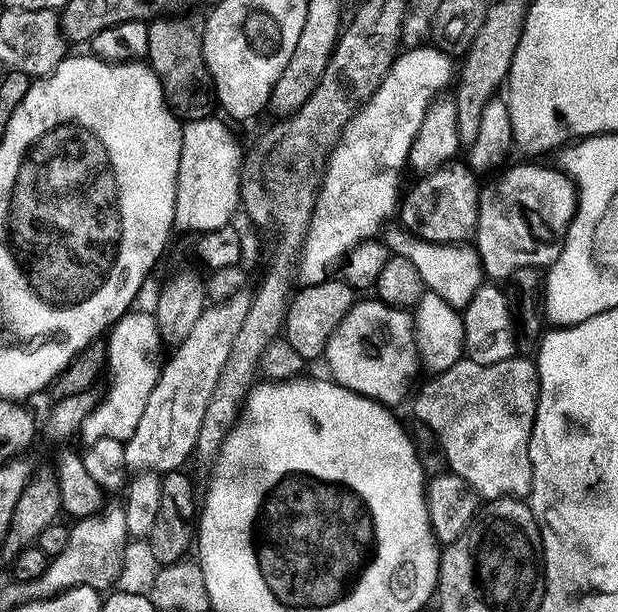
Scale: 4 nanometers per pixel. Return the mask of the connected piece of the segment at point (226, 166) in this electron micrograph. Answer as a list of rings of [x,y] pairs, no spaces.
[[[208,116],[188,119],[182,125],[181,160],[178,161],[174,204],[174,227],[178,231],[200,234],[219,230],[234,219],[233,212],[240,207],[245,156],[227,126],[229,124],[223,122]]]

